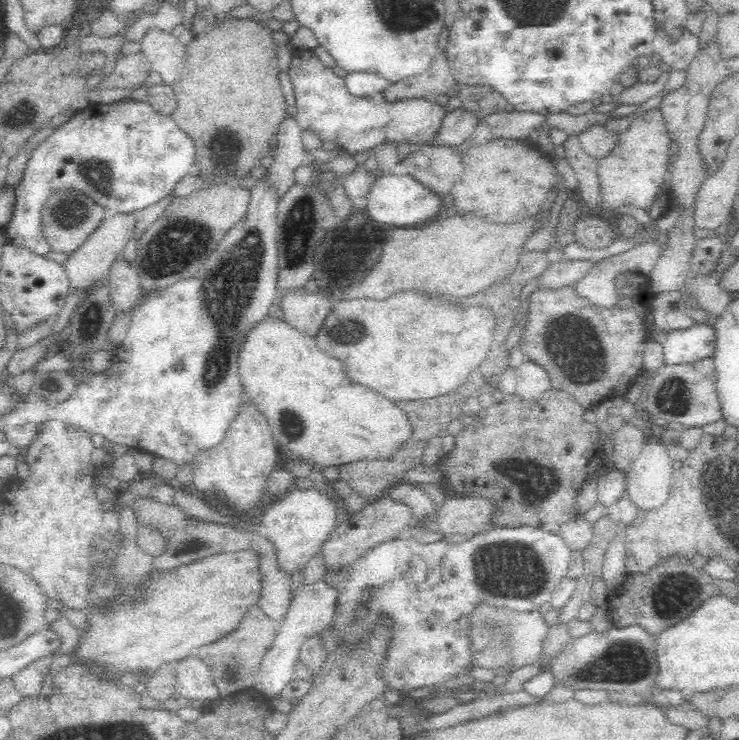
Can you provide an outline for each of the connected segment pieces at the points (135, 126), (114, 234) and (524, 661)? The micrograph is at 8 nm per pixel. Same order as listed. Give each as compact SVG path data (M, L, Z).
M127 98L115 103L89 103L47 137L34 152L15 195L16 212L7 228L11 244L44 256L52 252L42 234L40 208L48 190L75 186L106 208L142 210L172 196L176 182L197 170L196 143L180 130L172 115L154 110L147 101Z
M118 213L112 217L107 217L102 224L88 237L88 240L80 248L77 248L69 259L65 262L69 279L71 280L71 292L74 289L88 291L99 281L106 278L113 265L124 250L124 246L136 237L134 230L138 226L138 220L133 213Z
M478 602L468 614L468 666L486 668L496 675L507 675L510 670L544 662L543 644L550 634L544 621L544 610L518 612L512 608L496 608L488 602Z

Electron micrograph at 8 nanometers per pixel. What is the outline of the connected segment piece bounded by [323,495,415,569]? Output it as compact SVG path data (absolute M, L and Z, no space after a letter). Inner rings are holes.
M380 496L364 510L349 515L348 520L333 530L323 548L327 568L347 569L354 561L366 555L374 546L392 542L404 536L406 530L414 525L412 509L408 504L391 496Z

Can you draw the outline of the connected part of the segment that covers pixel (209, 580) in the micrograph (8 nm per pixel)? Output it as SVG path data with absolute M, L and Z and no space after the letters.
M254 549L223 551L166 572L150 573L151 582L146 581L148 590L144 602L133 604L134 600L130 600L113 613L84 608L89 611L92 624L85 629L85 635L81 635L79 644L74 648L74 658L100 666L111 678L116 678L121 671L146 672L149 676L162 662L186 658L194 648L212 644L234 632L240 622L244 622L248 610L259 604L262 594L261 561L262 553Z

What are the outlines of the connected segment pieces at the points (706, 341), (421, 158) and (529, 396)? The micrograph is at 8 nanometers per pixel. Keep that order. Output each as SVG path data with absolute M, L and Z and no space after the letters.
M694 323L690 328L675 330L663 336L665 363L690 364L712 357L717 338L714 325Z
M432 143L418 146L402 162L410 176L444 195L463 173L461 152L452 146Z
M532 360L516 368L516 380L518 380L516 394L524 400L534 401L538 394L552 387L548 371L540 364L534 364Z

